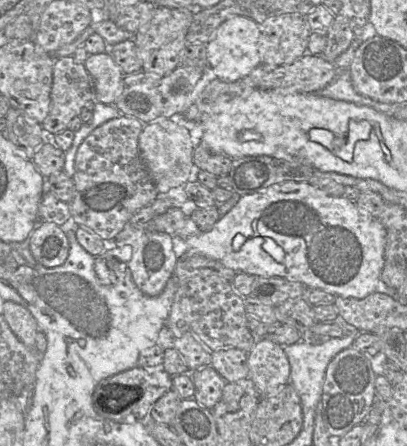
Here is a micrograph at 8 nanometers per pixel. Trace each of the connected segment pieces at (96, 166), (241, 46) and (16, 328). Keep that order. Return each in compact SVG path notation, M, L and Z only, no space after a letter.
M121 115L94 129L79 146L75 158L73 181L75 195L69 203L71 216L79 227L84 227L105 241L114 240L126 223L143 207L158 198L155 183L139 153L139 135L144 124L134 117Z
M235 16L224 21L206 45L208 64L215 78L224 82L236 82L248 76L254 68L262 64L258 49L259 38L259 24L250 18Z
M4 301L3 316L16 337L28 349L34 350L38 326L32 314L15 302Z

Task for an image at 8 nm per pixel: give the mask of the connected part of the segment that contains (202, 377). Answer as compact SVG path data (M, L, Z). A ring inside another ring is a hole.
M211 365L189 373L194 384L194 399L200 405L213 409L222 397L226 381Z

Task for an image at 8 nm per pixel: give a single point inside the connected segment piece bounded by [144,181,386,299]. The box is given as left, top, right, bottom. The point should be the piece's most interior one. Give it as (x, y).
(330, 243)

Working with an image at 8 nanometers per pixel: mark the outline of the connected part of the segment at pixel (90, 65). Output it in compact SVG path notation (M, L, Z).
M109 51L87 56L85 67L94 88L94 100L114 104L122 90L124 74Z

